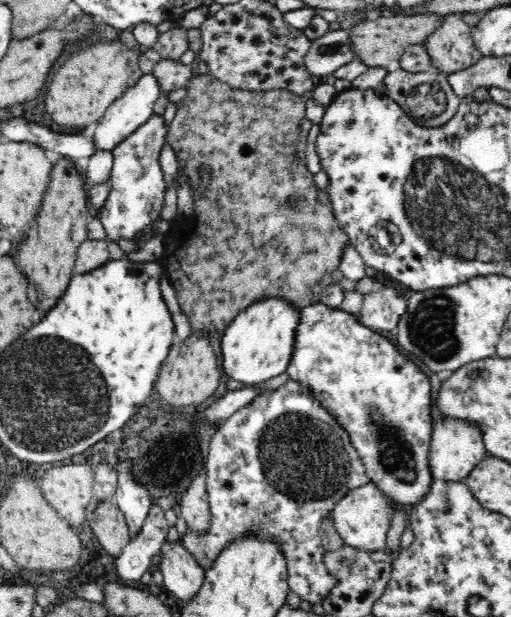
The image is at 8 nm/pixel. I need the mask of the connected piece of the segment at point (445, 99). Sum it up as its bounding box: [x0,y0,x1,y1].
[381,67,461,127]

